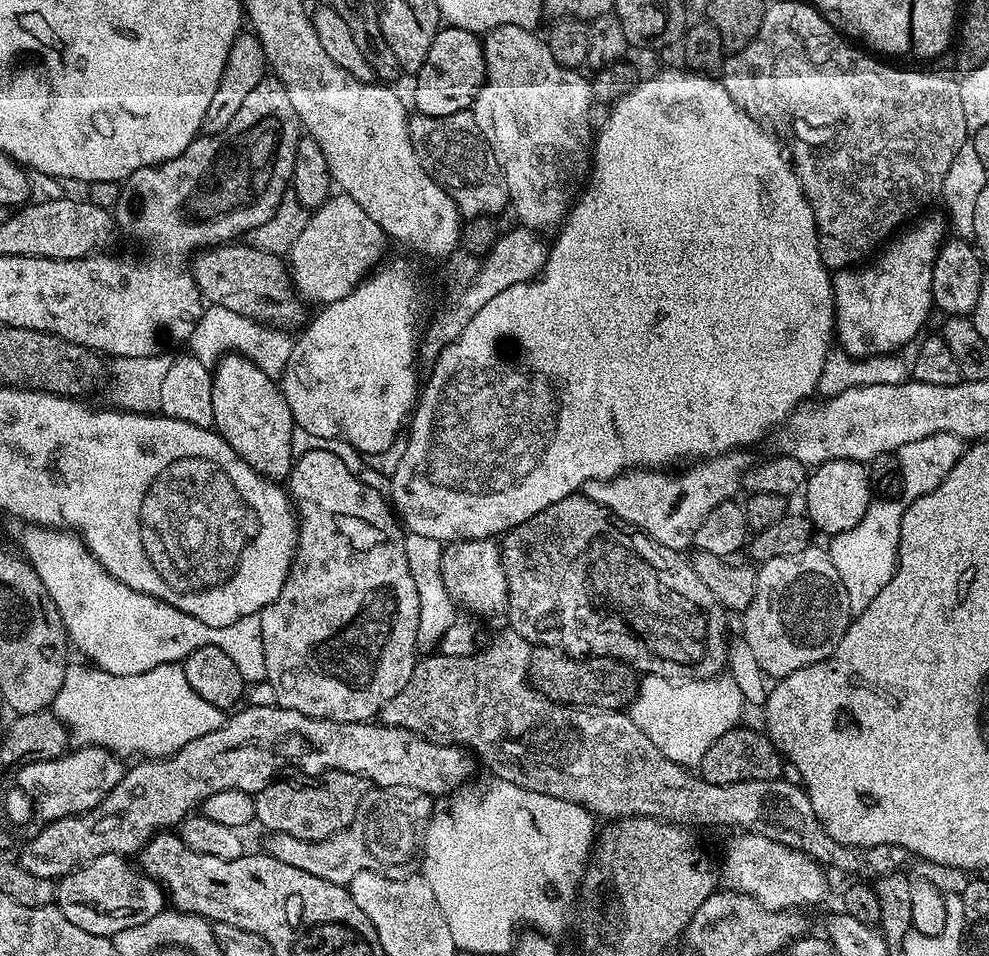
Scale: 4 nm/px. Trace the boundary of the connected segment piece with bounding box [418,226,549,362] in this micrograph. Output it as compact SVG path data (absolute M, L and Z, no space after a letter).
M515 226L501 235L500 241L492 247L486 256L472 256L463 250L452 253L448 264L448 281L444 284L444 305L440 313L432 320L432 325L427 325L422 336L422 343L418 348L418 356L421 361L434 362L442 354L442 350L462 330L466 330L466 322L495 298L507 290L510 286L518 286L527 280L534 280L544 269L544 263L548 257L549 245L541 233L532 231L531 228Z

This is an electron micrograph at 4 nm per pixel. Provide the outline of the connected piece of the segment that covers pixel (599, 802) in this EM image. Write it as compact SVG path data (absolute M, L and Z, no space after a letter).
M505 630L505 632L498 633L488 645L486 644L477 647L469 656L441 656L439 654L433 654L433 656L426 657L425 660L424 657L417 659L414 666L414 674L410 674L410 682L406 682L406 686L402 686L402 690L398 690L398 694L394 694L394 698L390 698L390 702L386 702L386 706L380 711L379 719L391 727L405 728L406 730L415 732L417 736L423 736L424 739L432 740L435 744L455 744L471 753L479 763L481 760L496 775L493 777L497 781L513 784L514 786L523 788L525 792L546 794L549 800L574 802L576 807L584 808L589 814L597 818L603 818L603 816L612 816L608 818L649 816L655 820L667 820L669 824L683 824L685 826L710 824L714 828L736 828L732 830L757 832L766 838L774 838L774 842L782 842L782 846L793 848L799 852L805 852L811 860L815 860L817 864L827 866L829 869L832 867L837 868L840 872L860 872L864 868L865 874L869 876L868 878L885 876L891 872L900 872L903 869L903 864L907 860L910 860L910 853L906 849L899 848L893 844L883 844L882 846L874 846L867 849L866 856L868 856L868 861L864 864L865 853L861 849L851 848L842 842L834 842L834 838L830 838L830 834L826 834L822 822L818 822L818 814L814 814L814 806L810 806L810 798L807 791L801 785L791 784L781 779L768 781L738 780L732 783L712 785L710 782L701 779L699 775L685 770L681 765L675 764L670 758L666 758L666 754L662 754L658 750L658 746L654 746L654 742L650 742L650 738L646 738L644 729L639 728L632 721L631 715L627 711L593 710L591 708L578 708L571 704L559 704L550 698L546 698L538 689L532 687L531 683L529 683L528 667L530 666L530 654L532 653L533 645L529 644L526 638L522 638L511 630Z

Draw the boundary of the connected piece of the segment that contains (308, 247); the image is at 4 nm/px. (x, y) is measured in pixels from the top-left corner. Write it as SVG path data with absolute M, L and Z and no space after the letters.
M343 194L329 195L326 203L309 215L302 234L298 234L298 242L294 242L292 249L286 253L286 263L296 295L309 305L316 304L315 306L333 304L346 298L346 294L355 290L364 281L364 277L385 259L384 243L384 231L380 229L378 222L374 222L374 218L370 218L370 214L366 214L366 210L362 210L362 206L358 206L358 202L354 202L354 198Z

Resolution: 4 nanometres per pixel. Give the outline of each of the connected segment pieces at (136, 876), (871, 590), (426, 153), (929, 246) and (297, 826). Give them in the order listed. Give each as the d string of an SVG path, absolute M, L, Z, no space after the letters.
M102 854L61 876L56 884L56 907L66 914L68 921L74 922L74 926L86 930L86 934L109 938L118 934L118 930L130 930L130 926L150 922L154 914L165 911L166 893L139 867L132 865L131 868L126 861L118 854Z
M873 499L869 503L866 514L850 530L831 537L827 541L828 557L834 562L834 570L838 570L838 578L842 578L842 586L846 586L846 598L850 602L852 613L864 612L874 598L878 598L878 590L890 582L896 572L896 555L902 530L902 514L905 501Z
M471 111L450 114L449 116L413 115L408 121L410 142L420 165L441 184L454 198L461 217L499 217L503 208L509 207L506 178L498 166L498 158L486 142L478 122L474 122Z
M943 219L940 220L924 220L909 232L901 231L875 259L868 262L873 264L842 268L833 275L832 293L836 307L834 336L839 347L851 356L899 353L903 344L910 343L912 339L915 341L925 331L924 323L934 312L934 262L946 239L946 224Z
M319 772L316 776L307 774L292 774L289 780L277 778L267 784L262 791L255 793L256 824L264 827L265 833L281 832L303 840L325 840L334 834L344 831L352 825L352 820L358 814L358 806L368 793L369 783L358 774L349 772Z

